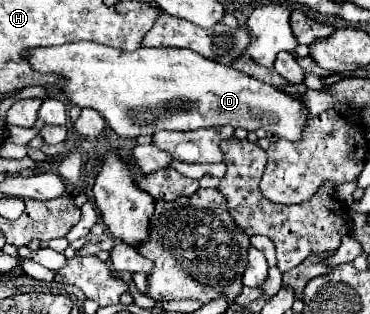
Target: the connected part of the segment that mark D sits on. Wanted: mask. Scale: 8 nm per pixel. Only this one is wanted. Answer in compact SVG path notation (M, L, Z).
M71 42L31 50L27 60L43 74L53 72L67 78L63 90L69 100L79 108L97 110L123 138L159 130L199 130L229 124L247 132L263 128L287 140L301 140L309 122L305 102L297 96L225 64L211 62L187 48L137 48L123 52L97 42Z

